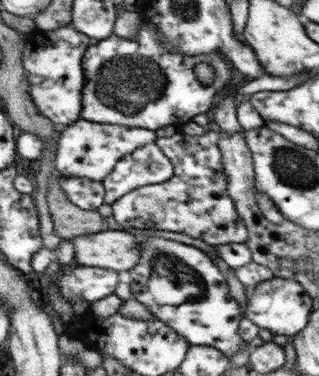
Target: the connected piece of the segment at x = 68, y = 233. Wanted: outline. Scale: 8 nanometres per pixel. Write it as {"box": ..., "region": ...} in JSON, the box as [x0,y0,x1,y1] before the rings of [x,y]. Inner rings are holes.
{"box":[47,171,106,240],"region":[[[54,171],[48,178],[47,204],[54,224],[54,232],[62,239],[71,240],[82,234],[106,231],[103,216],[97,210],[83,210],[75,206],[58,183],[61,175]]]}

